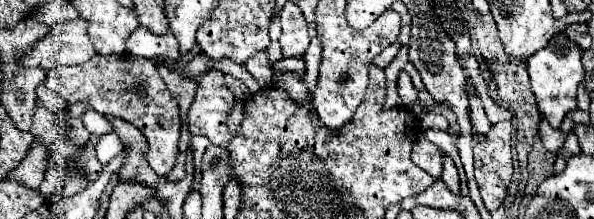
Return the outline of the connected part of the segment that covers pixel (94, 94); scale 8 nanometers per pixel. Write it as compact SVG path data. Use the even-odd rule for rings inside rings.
M121 53L115 57L95 55L91 61L83 65L47 71L45 87L49 87L67 103L87 103L101 115L123 117L125 121L133 123L147 139L149 149L145 159L151 165L151 169L161 177L171 171L171 165L175 163L175 153L179 151L179 105L175 103L175 97L171 97L169 89L159 77L153 61L145 57L135 57L131 53ZM135 81L143 81L143 85L147 87L147 97L135 97L135 93L131 93L131 85L135 85Z

